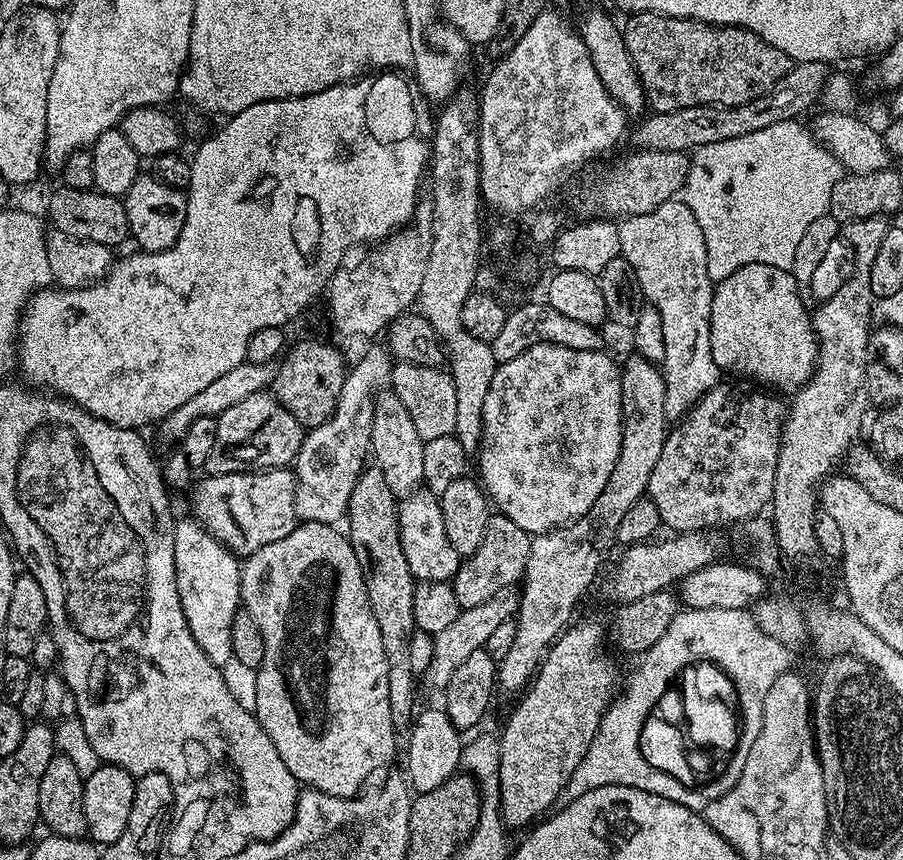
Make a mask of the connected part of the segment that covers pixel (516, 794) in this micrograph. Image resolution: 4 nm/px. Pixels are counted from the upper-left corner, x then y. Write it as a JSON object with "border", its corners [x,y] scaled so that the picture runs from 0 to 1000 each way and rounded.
{"border":[[[639,720],[632,728],[626,730],[625,734],[620,736],[620,741],[617,742],[616,748],[607,755],[605,762],[598,769],[598,774],[591,790],[588,792],[588,794],[586,794],[579,808],[575,810],[575,813],[577,812],[576,820],[574,820],[573,823],[564,830],[563,838],[560,838],[558,842],[558,852],[553,852],[554,951],[559,964],[568,965],[567,963],[580,962],[584,964],[586,959],[588,959],[590,956],[597,955],[599,950],[601,950],[604,945],[606,945],[608,941],[612,938],[610,935],[614,934],[616,929],[621,929],[623,919],[631,909],[631,905],[636,900],[636,895],[640,891],[640,886],[645,886],[645,881],[649,877],[649,872],[653,872],[653,863],[658,858],[658,853],[667,840],[669,829],[673,827],[673,820],[679,817],[680,810],[683,808],[684,799],[682,800],[682,772],[677,767],[676,764],[672,763],[669,756],[669,744],[671,749],[670,727],[668,730],[668,728],[664,727],[660,721],[641,721],[642,720]]]}

